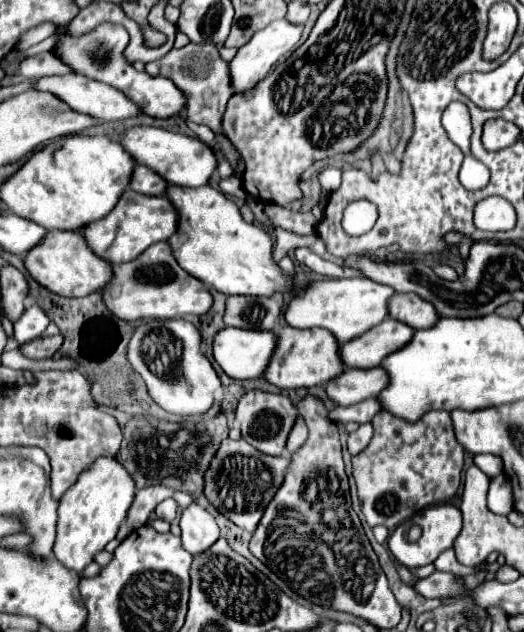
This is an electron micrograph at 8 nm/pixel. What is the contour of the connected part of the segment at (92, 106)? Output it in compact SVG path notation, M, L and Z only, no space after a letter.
M81 74L45 76L45 78L39 78L39 80L35 82L35 88L59 96L63 102L67 102L67 104L69 104L71 108L75 108L77 112L91 114L91 116L95 116L99 122L135 118L135 116L143 114L141 108L139 108L135 102L127 100L127 96L123 96L123 92L119 92L117 88L111 88L109 84L99 84L97 80L87 80L87 76L81 76Z

